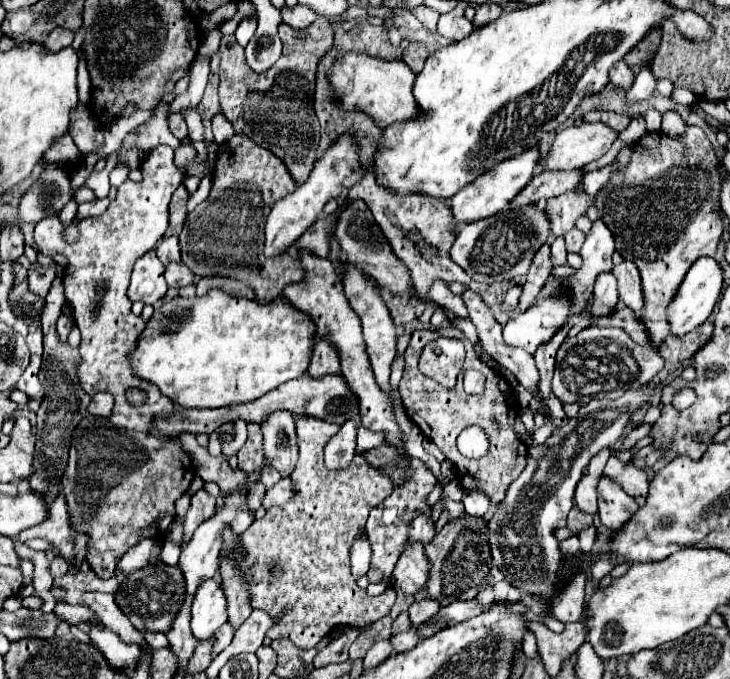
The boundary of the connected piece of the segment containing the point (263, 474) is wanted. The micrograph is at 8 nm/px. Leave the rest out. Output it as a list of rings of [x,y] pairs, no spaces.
[[[266,467],[260,470],[260,482],[264,484],[266,489],[271,488],[274,484],[281,480],[280,474],[278,474],[278,478],[274,478],[276,474],[278,474],[278,471],[272,467]]]

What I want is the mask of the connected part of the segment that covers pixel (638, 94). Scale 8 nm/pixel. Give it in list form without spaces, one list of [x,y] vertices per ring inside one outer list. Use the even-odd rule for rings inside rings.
[[[642,68],[642,70],[638,72],[638,76],[636,76],[634,86],[632,86],[632,88],[628,90],[628,94],[626,94],[628,102],[646,100],[646,98],[656,90],[656,84],[658,84],[658,80],[654,78],[652,70],[650,70],[650,68]]]

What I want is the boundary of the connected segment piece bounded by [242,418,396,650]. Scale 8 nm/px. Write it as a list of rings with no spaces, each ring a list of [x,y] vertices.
[[[296,418],[298,426],[298,446],[300,456],[298,464],[292,472],[292,480],[296,486],[296,496],[284,507],[271,507],[266,510],[262,520],[254,520],[252,526],[242,534],[242,546],[248,554],[244,562],[244,570],[250,578],[250,594],[252,606],[262,608],[268,614],[286,612],[284,620],[280,620],[270,632],[268,638],[288,638],[298,648],[308,650],[314,648],[326,634],[330,634],[338,626],[370,626],[382,616],[390,612],[396,602],[396,590],[392,586],[376,597],[368,596],[364,588],[356,584],[356,578],[350,572],[350,546],[358,534],[358,530],[366,524],[370,510],[380,504],[386,496],[392,494],[392,482],[360,455],[355,455],[346,470],[328,470],[322,462],[322,450],[330,436],[334,436],[340,426],[330,422],[322,422],[320,418]]]

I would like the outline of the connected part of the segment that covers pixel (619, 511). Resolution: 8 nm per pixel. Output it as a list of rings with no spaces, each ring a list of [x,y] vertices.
[[[604,474],[598,480],[598,514],[602,518],[602,524],[610,530],[618,530],[624,526],[624,522],[638,510],[638,504],[634,498],[630,498],[618,484],[614,484],[612,478],[606,478]]]

